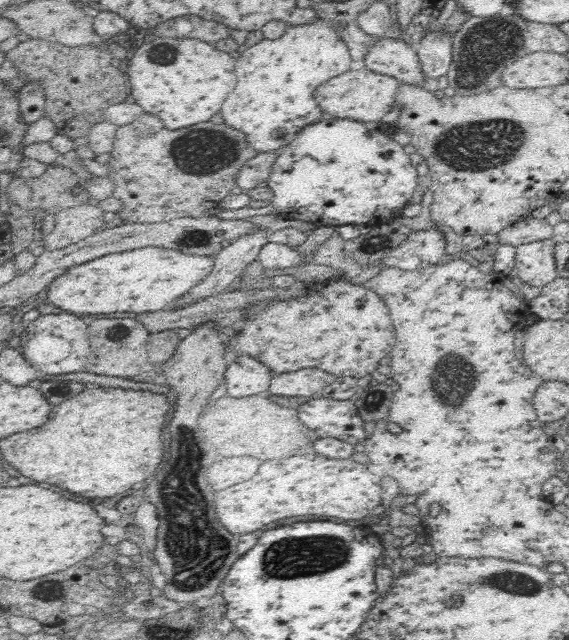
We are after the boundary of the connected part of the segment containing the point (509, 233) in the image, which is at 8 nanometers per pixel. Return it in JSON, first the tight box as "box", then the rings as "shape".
{"box":[497,215,553,247],"shape":[[[529,215],[501,231],[497,237],[502,244],[508,243],[517,247],[533,241],[553,239],[553,226],[546,219],[535,219]]]}

